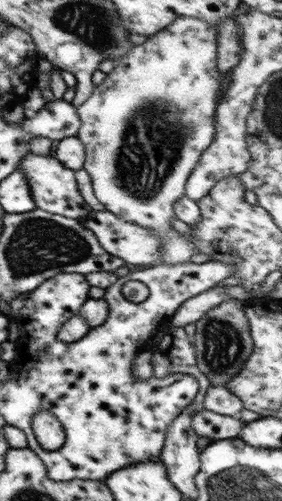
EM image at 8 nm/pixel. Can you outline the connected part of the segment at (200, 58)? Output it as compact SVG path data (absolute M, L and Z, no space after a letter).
M179 16L167 28L133 46L103 82L94 85L91 96L76 107L80 118L76 137L84 144L83 169L89 173L94 195L109 212L152 230L162 240L160 259L155 264L185 264L198 252L184 234L175 230L171 220L176 218L174 204L184 195L189 175L217 133L216 103L228 80L227 72L217 68L217 37L217 28L209 23Z

